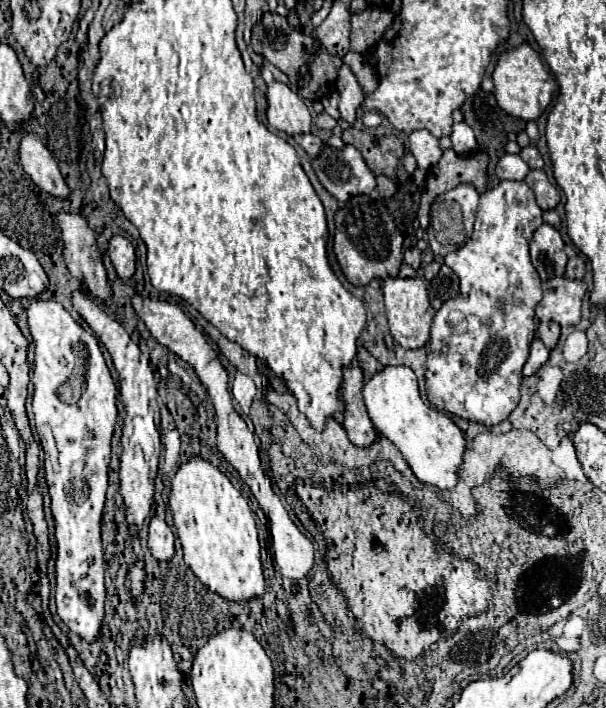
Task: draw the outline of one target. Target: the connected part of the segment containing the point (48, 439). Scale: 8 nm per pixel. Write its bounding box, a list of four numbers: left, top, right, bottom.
[28,300,116,642]

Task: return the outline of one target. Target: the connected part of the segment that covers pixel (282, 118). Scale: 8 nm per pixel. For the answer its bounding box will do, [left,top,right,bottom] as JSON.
[266,82,312,136]

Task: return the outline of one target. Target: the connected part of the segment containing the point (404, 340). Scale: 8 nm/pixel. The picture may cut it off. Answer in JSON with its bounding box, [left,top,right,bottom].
[382,278,434,348]

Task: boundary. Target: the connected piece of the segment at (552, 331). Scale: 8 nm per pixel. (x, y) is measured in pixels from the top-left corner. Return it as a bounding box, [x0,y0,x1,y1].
[538,322,560,350]

